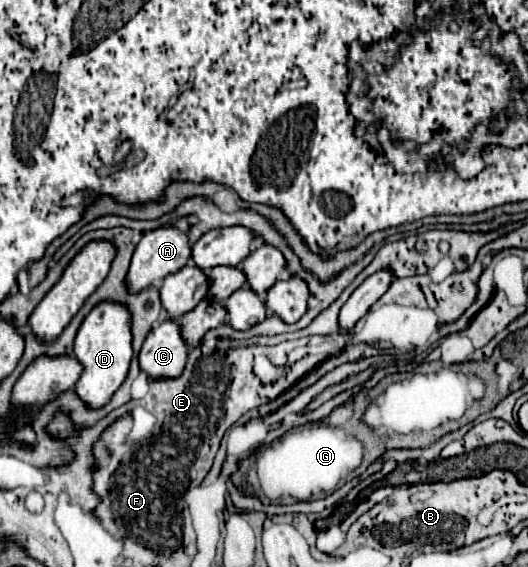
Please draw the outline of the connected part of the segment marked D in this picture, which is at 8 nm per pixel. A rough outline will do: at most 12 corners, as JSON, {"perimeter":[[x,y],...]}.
{"perimeter":[[97,304],[73,348],[83,372],[75,394],[109,404],[127,378],[131,314]]}

